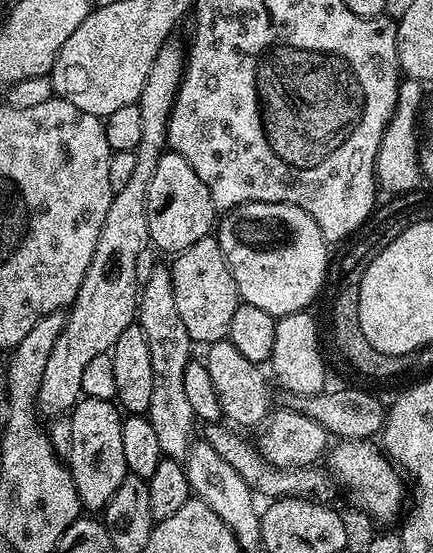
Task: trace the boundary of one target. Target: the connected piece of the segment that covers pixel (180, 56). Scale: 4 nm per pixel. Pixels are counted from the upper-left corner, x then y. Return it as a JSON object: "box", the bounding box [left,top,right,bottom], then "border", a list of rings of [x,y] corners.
{"box":[37,42,186,417],"border":[[[165,42],[158,47],[155,62],[151,62],[149,71],[144,73],[141,97],[136,101],[142,113],[142,134],[136,151],[135,171],[127,186],[113,194],[111,210],[107,210],[103,230],[99,230],[99,242],[95,242],[95,254],[91,254],[91,266],[87,266],[87,274],[83,274],[79,294],[67,309],[63,330],[59,338],[55,338],[51,358],[47,358],[47,367],[43,369],[43,382],[37,395],[37,406],[42,417],[66,415],[82,399],[83,369],[87,362],[91,362],[95,354],[112,350],[119,334],[134,323],[139,307],[136,259],[150,243],[145,209],[147,190],[151,186],[151,178],[155,178],[155,166],[161,153],[166,151],[171,110],[185,76],[186,49],[169,43],[173,42]]]}

